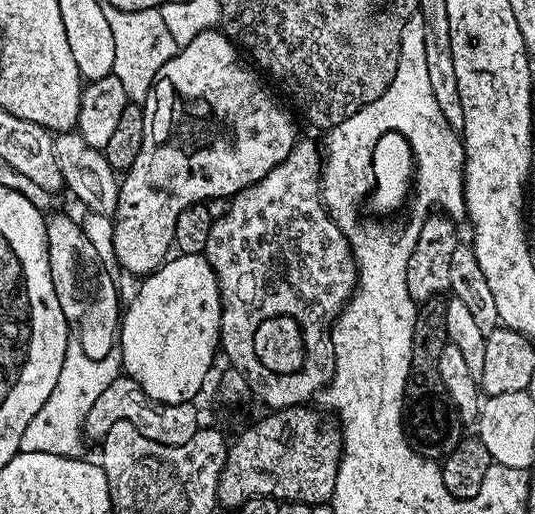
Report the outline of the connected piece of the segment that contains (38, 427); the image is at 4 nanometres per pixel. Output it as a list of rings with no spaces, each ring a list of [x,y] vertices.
[[[71,346],[71,358],[65,358],[65,364],[61,364],[61,376],[57,376],[57,388],[53,388],[49,400],[41,404],[41,412],[29,420],[25,436],[21,436],[20,451],[60,454],[66,458],[82,455],[87,413],[110,383],[111,362],[87,362],[87,358],[79,354],[79,346]]]

